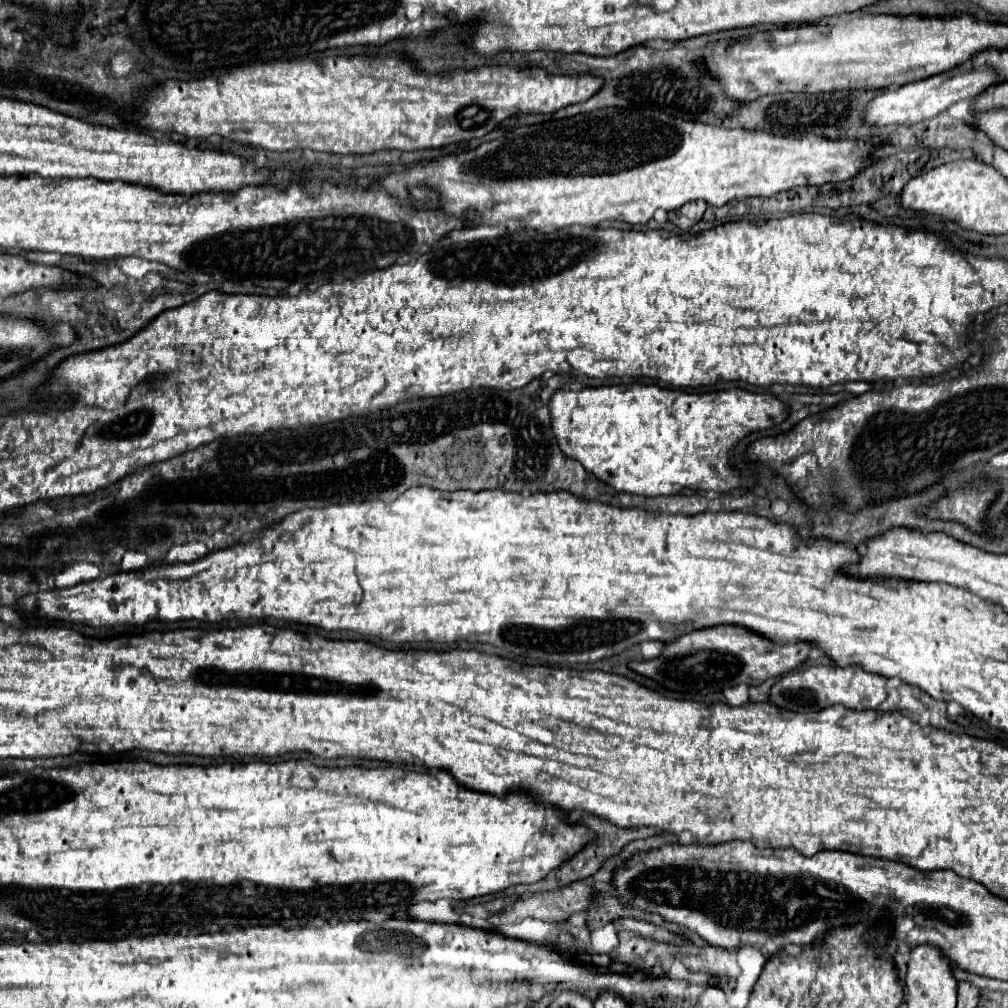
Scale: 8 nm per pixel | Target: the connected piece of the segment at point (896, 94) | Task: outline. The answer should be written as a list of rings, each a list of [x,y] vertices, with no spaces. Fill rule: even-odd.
[[[963,63],[941,75],[933,75],[929,79],[907,83],[907,85],[901,85],[895,89],[885,89],[873,101],[867,103],[867,107],[863,111],[863,123],[867,123],[869,127],[887,127],[887,125],[909,127],[919,121],[933,119],[935,115],[947,111],[953,103],[959,103],[963,99],[973,99],[975,95],[983,93],[987,87],[991,87],[993,83],[997,83],[995,71],[991,71],[991,69],[979,71],[979,69],[973,69],[969,63]]]

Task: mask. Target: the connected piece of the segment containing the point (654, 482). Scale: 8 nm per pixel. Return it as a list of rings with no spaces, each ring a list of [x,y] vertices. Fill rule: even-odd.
[[[613,385],[613,387],[583,387],[579,391],[559,389],[549,401],[551,429],[569,459],[577,459],[585,471],[615,491],[637,495],[675,495],[683,487],[693,491],[725,493],[737,487],[751,487],[751,479],[739,477],[729,469],[729,451],[751,431],[769,429],[787,417],[785,405],[769,393],[751,393],[739,387],[711,393],[687,393],[663,389],[659,385]]]

